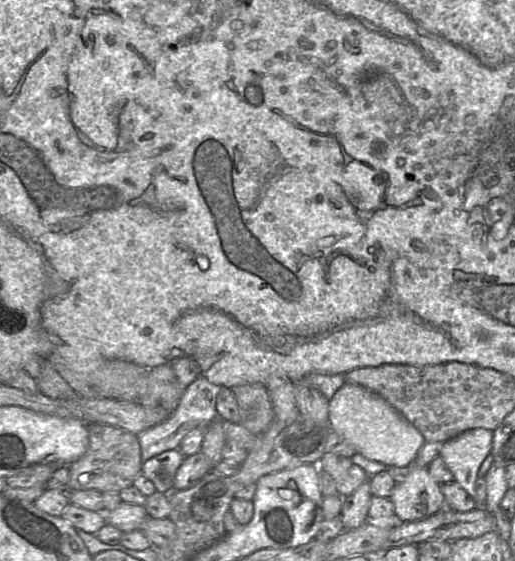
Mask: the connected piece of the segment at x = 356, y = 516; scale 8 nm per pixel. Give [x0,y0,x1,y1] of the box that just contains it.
[340,479,371,530]

